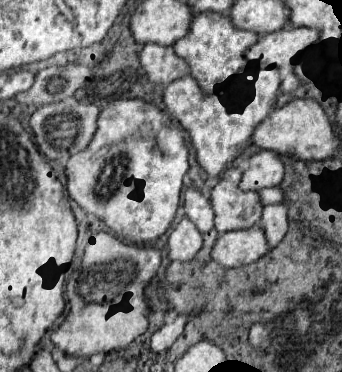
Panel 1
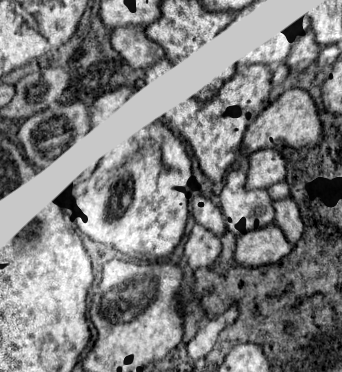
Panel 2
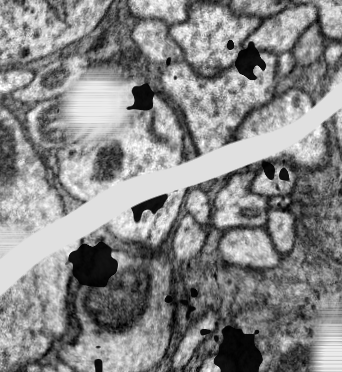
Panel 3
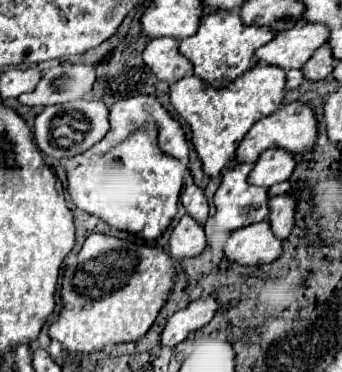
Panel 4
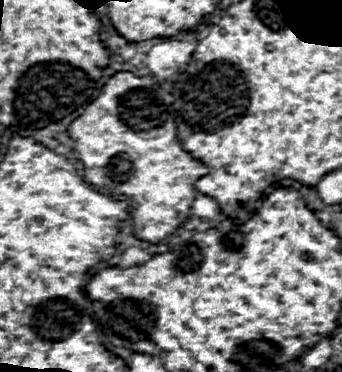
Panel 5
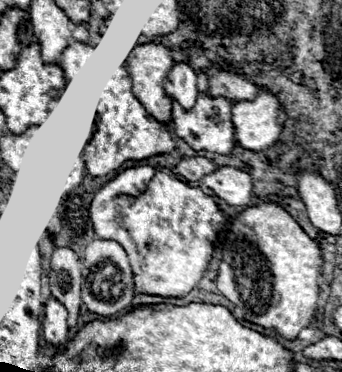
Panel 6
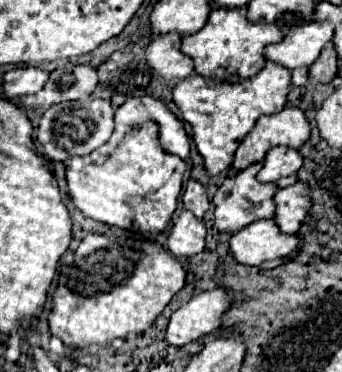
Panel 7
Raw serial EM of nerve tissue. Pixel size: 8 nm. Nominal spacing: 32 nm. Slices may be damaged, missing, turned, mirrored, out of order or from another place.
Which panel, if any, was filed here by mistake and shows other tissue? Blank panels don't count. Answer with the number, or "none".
5

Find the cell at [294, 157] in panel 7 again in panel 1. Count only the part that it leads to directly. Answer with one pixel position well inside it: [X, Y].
[266, 169]

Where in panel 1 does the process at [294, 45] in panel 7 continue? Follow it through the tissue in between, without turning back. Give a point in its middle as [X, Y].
[278, 49]

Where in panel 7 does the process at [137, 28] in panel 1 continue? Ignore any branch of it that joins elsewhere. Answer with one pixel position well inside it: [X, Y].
[185, 11]

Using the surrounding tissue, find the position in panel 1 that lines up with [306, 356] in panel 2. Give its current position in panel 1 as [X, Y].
[268, 364]

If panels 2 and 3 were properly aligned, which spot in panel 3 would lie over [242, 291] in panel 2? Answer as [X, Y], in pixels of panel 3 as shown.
[218, 294]

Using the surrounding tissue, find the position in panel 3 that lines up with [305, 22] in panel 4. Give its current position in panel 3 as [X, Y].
[297, 2]

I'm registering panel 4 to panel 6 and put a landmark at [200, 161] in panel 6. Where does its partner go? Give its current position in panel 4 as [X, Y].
[203, 205]

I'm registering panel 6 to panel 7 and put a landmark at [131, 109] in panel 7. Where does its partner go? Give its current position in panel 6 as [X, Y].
[101, 218]

